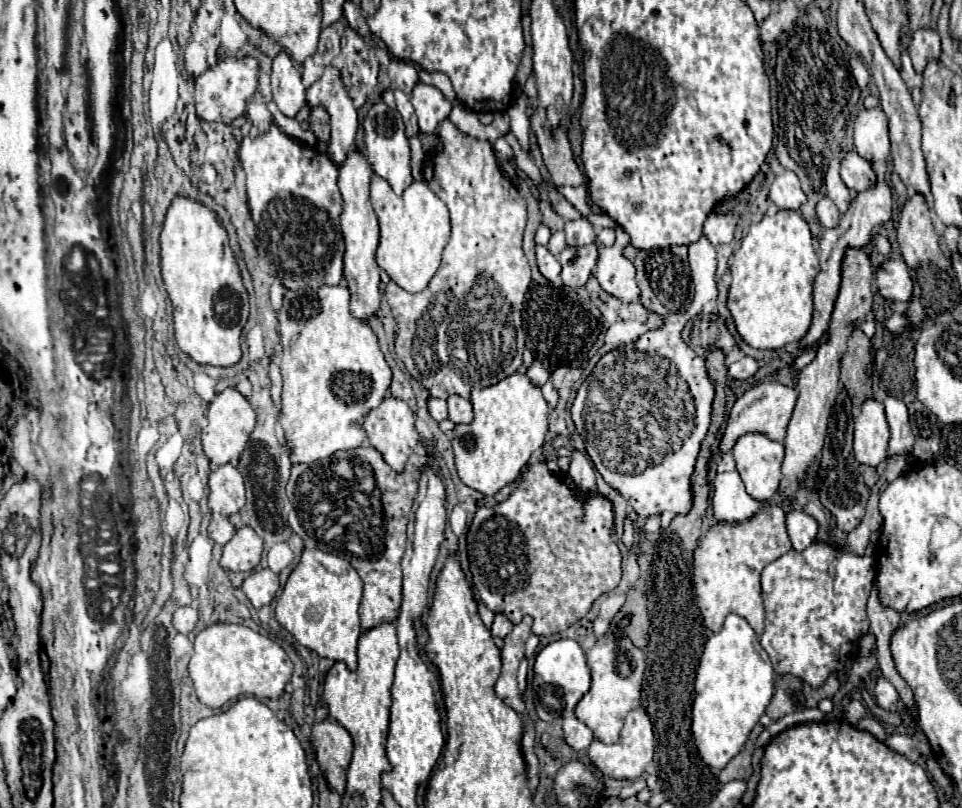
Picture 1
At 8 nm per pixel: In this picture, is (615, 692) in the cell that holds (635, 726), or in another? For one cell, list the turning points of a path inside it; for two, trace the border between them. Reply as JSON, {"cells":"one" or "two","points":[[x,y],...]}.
{"cells":"two","points":[[594,740],[608,745],[617,743],[628,713],[639,709],[641,706]]}

